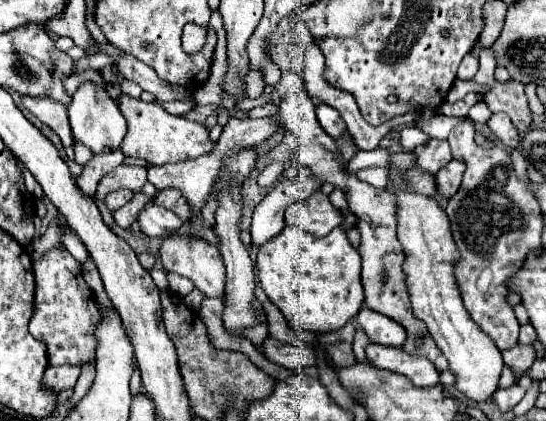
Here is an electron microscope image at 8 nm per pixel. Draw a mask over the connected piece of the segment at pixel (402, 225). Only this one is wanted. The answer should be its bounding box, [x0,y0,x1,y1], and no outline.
[395,189,503,403]

